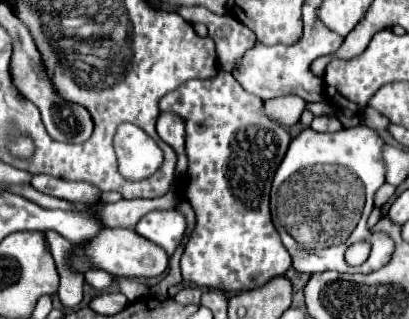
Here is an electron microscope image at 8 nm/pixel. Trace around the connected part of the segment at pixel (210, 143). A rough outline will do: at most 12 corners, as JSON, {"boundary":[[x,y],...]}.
{"boundary":[[227,71],[159,111],[185,121],[197,225],[183,281],[285,275],[273,175],[291,143]]}

